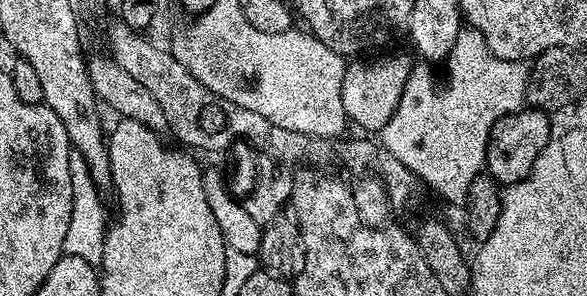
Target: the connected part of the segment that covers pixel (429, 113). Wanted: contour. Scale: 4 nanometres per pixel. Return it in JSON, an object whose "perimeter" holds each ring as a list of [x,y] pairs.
{"perimeter":[[[462,27],[455,38],[455,46],[447,57],[449,64],[449,81],[440,92],[433,81],[433,72],[428,63],[414,67],[407,78],[407,86],[401,95],[399,106],[393,117],[380,129],[380,143],[384,151],[390,152],[403,166],[407,166],[416,174],[418,181],[430,186],[439,195],[453,204],[464,205],[468,199],[471,182],[482,175],[487,154],[487,138],[491,126],[508,112],[516,112],[525,104],[525,87],[529,81],[529,68],[519,60],[504,60],[485,45],[483,34],[476,28]]]}

